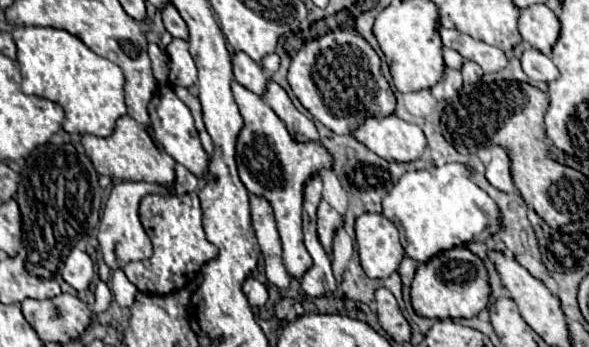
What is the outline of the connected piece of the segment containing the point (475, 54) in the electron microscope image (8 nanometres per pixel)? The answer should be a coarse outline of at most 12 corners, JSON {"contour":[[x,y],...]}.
{"contour":[[440,27],[442,43],[486,73],[502,71],[504,51],[456,29]]}

